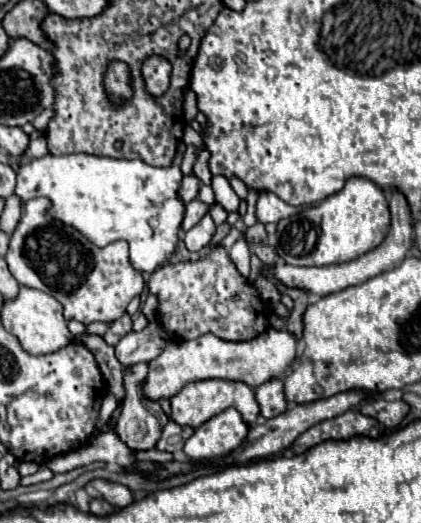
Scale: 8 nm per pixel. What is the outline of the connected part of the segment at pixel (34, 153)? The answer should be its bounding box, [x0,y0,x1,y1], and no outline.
[24,137,48,159]

